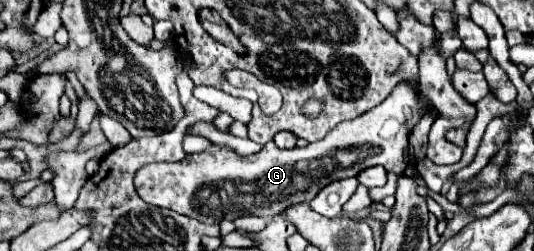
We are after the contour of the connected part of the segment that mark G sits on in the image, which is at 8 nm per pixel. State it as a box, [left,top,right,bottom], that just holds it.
[134,81,422,225]

